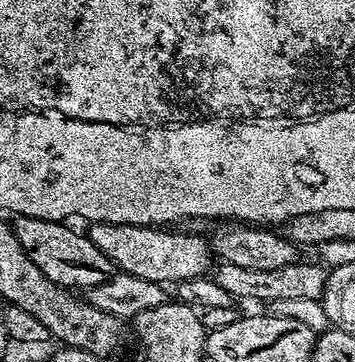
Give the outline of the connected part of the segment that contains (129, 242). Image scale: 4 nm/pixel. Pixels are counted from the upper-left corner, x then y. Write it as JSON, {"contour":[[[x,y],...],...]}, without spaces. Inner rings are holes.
{"contour":[[[92,223],[87,227],[89,229],[86,229],[86,236],[92,240],[94,247],[98,247],[98,251],[111,258],[119,272],[161,283],[194,280],[209,272],[207,269],[210,245],[205,238],[178,234],[168,227],[147,225]]]}

